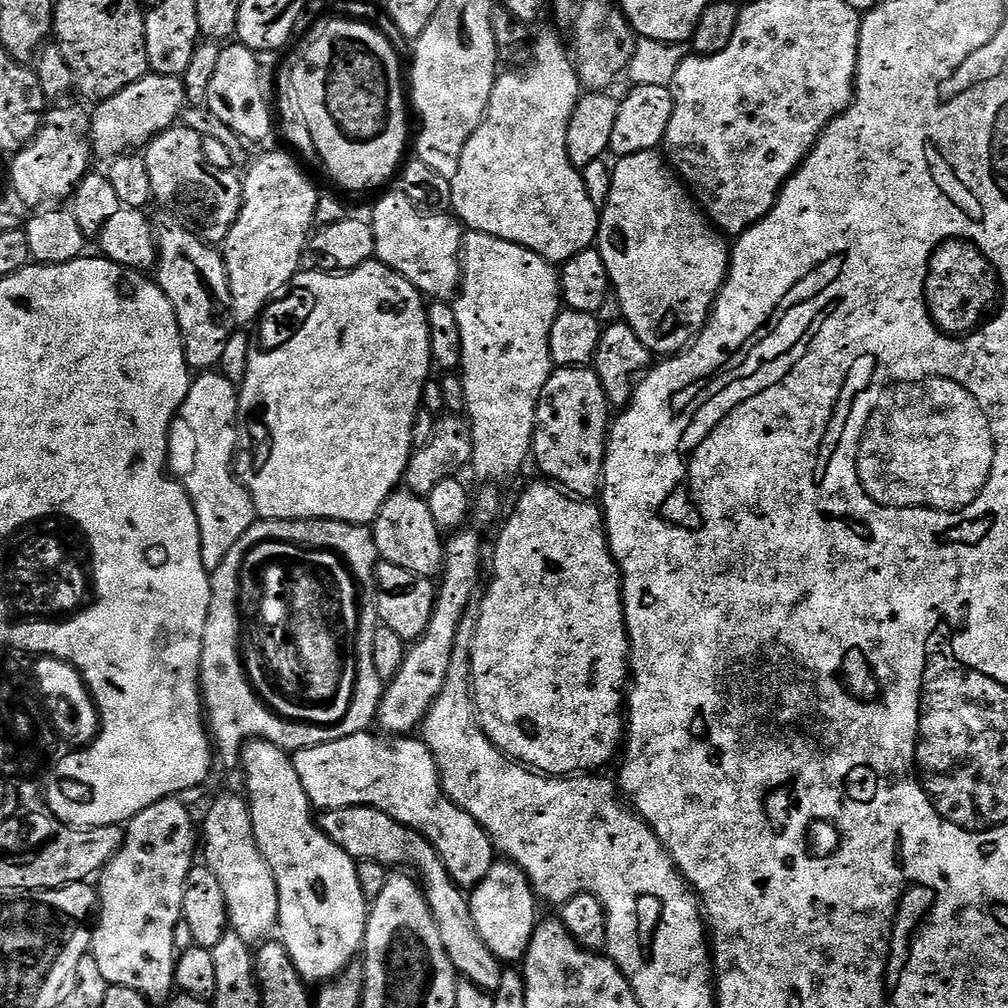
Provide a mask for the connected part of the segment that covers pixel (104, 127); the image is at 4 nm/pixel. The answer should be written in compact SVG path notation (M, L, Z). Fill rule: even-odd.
M149 74L136 80L133 84L127 84L122 90L118 90L113 96L99 101L91 113L91 147L95 155L114 158L119 154L132 150L135 144L147 145L159 131L171 127L179 118L180 111L186 105L186 93L184 81L179 75L163 76L161 74Z

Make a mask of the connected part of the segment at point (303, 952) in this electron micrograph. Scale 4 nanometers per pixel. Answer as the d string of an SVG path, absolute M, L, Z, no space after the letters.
M251 739L242 753L243 768L244 784L248 787L246 807L252 815L252 839L258 842L258 850L266 858L278 886L279 943L284 945L305 982L335 980L353 963L352 955L361 951L368 925L370 901L362 894L362 882L358 882L357 861L349 858L321 831L289 753L267 740Z

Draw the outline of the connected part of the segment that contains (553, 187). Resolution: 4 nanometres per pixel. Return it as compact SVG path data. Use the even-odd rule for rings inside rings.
M544 32L536 40L536 45L531 45L532 61L528 68L521 72L501 71L496 78L496 85L490 94L490 102L482 122L473 130L472 136L466 142L466 150L462 150L462 162L458 166L458 174L452 182L452 212L465 229L482 234L490 234L494 238L502 238L506 242L514 242L518 246L526 246L534 250L543 260L548 261L553 266L562 266L574 254L582 254L582 250L593 247L596 244L596 231L600 229L600 212L598 205L590 202L590 194L586 194L586 182L581 169L575 168L570 162L568 151L566 150L566 130L570 122L570 114L574 110L576 103L580 101L582 95L582 85L580 73L577 72L573 57L564 49L564 44L552 32Z

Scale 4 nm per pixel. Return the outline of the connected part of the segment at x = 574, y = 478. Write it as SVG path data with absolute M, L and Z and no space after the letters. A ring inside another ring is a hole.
M595 367L556 368L552 376L542 386L542 398L538 398L536 429L532 435L531 459L536 460L545 481L551 482L573 500L592 502L601 495L604 486L604 459L608 453L608 433L610 431L610 405L602 390Z

